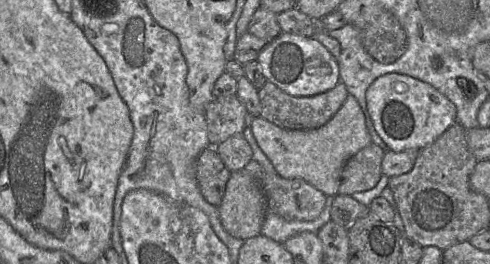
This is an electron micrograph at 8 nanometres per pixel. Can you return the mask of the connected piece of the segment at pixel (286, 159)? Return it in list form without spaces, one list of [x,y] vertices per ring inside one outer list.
[[[351,94],[338,112],[317,129],[285,129],[262,116],[254,118],[251,129],[258,146],[280,176],[303,179],[326,196],[338,194],[344,165],[360,149],[372,143],[361,106]]]

